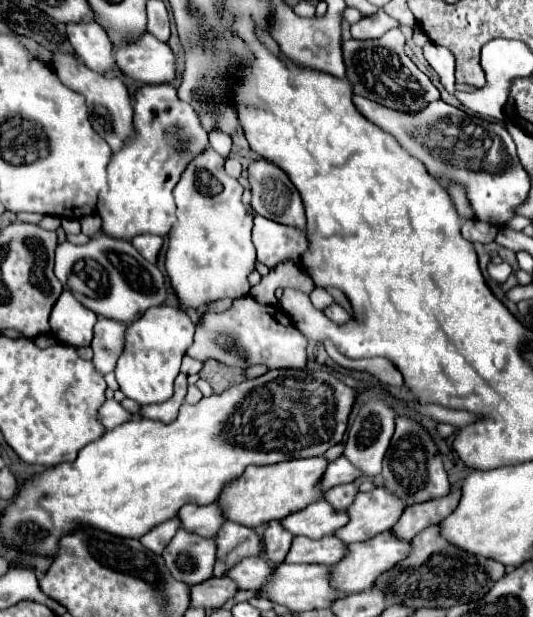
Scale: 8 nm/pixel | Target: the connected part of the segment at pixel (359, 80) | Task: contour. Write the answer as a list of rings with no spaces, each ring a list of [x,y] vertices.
[[[399,27],[389,29],[381,39],[373,41],[349,39],[343,43],[343,55],[347,65],[347,79],[351,79],[355,95],[363,95],[397,111],[419,111],[429,101],[439,99],[437,87],[405,55],[405,37]]]

